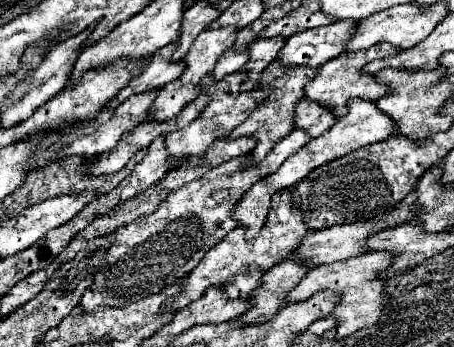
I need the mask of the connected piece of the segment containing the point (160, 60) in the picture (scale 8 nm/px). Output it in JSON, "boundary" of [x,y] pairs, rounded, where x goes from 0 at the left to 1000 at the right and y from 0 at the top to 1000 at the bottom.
{"boundary":[[[390,121],[363,133],[359,144],[346,144],[333,161],[333,184],[319,196],[319,207],[297,219],[289,231],[289,242],[280,242],[280,254],[267,259],[240,300],[262,305],[267,294],[275,294],[293,271],[311,271],[311,265],[328,265],[337,254],[355,254],[355,248],[372,242],[377,231],[385,231],[390,219],[399,219],[403,202],[407,202],[407,179],[399,179],[399,173],[381,179],[377,173],[385,144],[390,144]]]}

